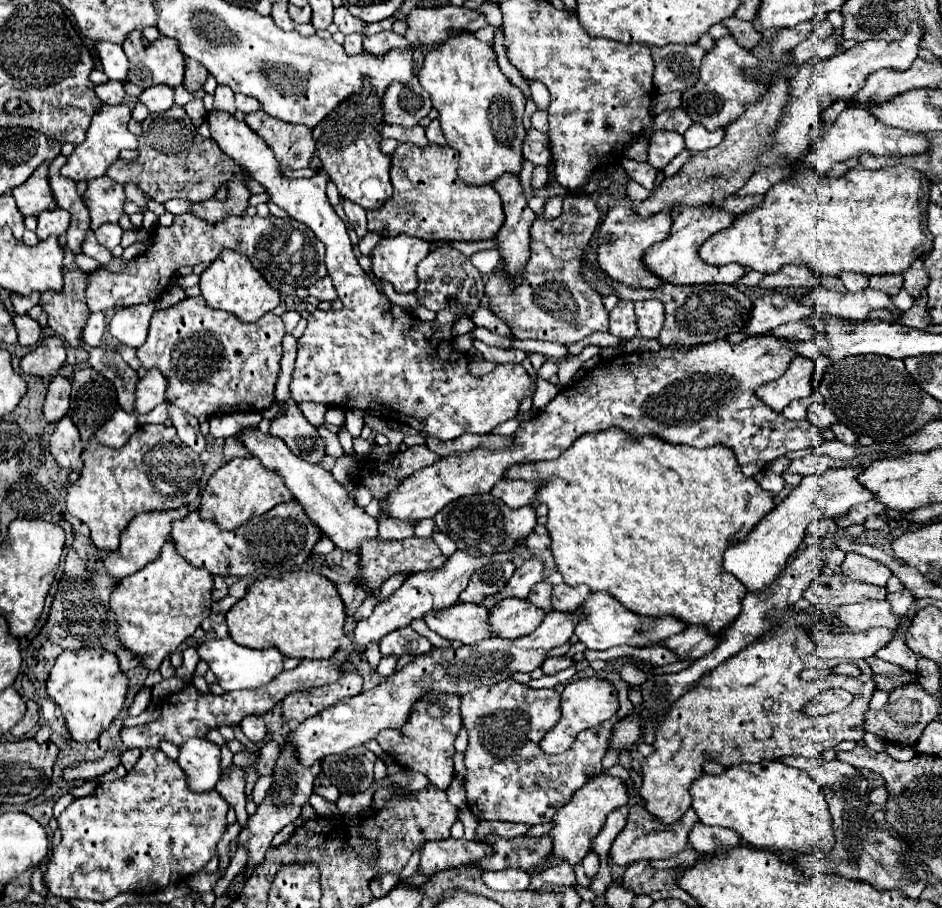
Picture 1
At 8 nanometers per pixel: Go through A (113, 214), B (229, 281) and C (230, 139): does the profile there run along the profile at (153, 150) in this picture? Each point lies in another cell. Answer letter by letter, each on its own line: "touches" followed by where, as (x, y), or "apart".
A: touches (114, 179)
B: apart
C: touches (225, 152)

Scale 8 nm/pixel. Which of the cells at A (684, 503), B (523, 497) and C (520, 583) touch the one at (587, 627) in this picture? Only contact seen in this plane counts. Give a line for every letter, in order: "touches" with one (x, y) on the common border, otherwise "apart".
A: touches (635, 611)
B: apart
C: apart

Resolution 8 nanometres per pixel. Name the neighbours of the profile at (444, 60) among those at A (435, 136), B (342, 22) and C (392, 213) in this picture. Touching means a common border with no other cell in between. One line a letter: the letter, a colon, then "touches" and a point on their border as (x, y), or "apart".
A: touches (442, 131)
B: apart
C: touches (457, 170)

